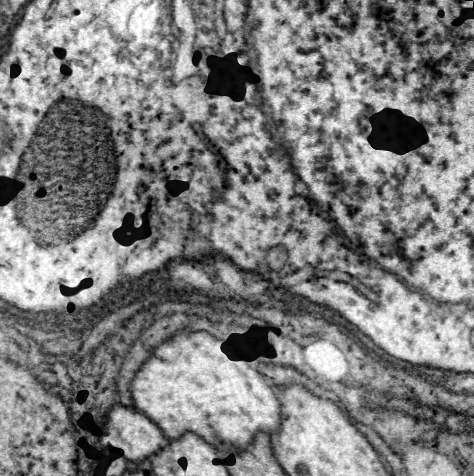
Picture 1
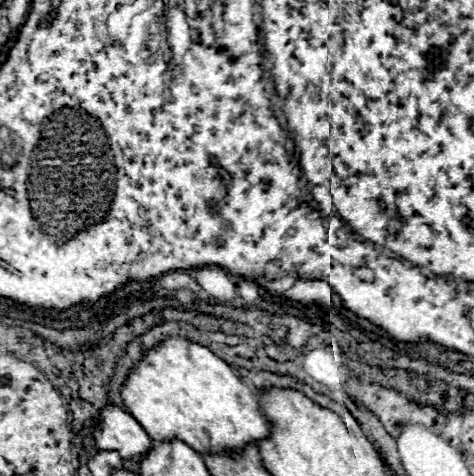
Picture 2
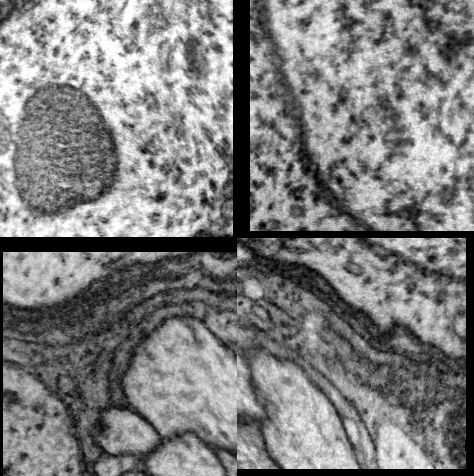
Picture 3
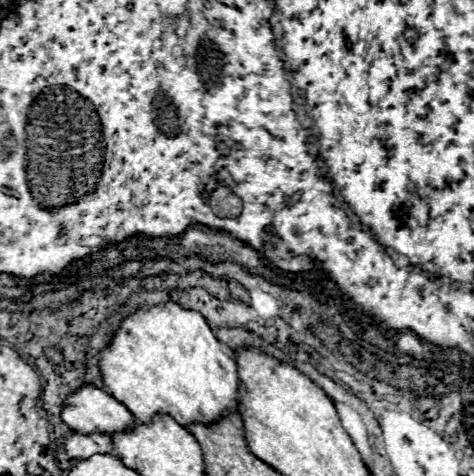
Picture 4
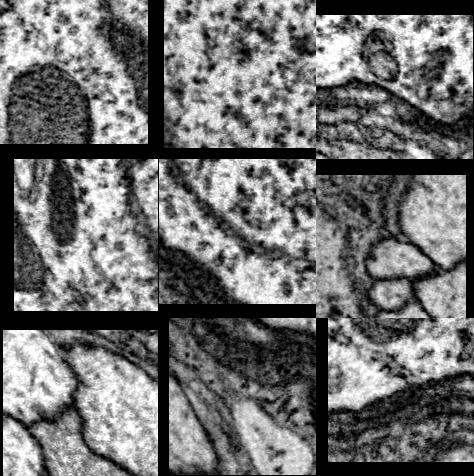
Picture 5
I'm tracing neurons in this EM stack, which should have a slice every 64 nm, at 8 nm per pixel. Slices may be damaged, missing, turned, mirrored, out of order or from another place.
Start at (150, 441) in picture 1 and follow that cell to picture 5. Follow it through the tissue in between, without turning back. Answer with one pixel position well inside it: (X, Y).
(391, 260)

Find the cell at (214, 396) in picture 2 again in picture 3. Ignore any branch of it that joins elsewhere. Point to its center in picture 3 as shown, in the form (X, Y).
(184, 378)

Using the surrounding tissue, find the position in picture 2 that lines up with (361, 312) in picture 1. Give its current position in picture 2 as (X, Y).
(357, 298)

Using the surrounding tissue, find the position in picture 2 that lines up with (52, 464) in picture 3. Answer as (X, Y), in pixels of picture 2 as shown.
(38, 444)

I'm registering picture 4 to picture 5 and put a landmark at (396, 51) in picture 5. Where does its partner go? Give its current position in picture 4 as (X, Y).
(239, 190)

